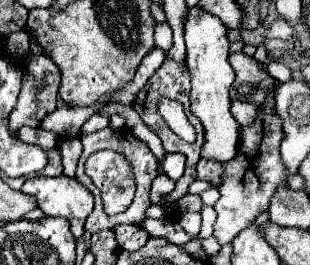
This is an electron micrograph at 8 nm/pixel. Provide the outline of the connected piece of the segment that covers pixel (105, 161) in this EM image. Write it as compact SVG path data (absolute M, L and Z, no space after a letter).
M97 151L85 161L85 173L101 191L107 215L117 215L131 205L135 185L125 157L113 151Z

